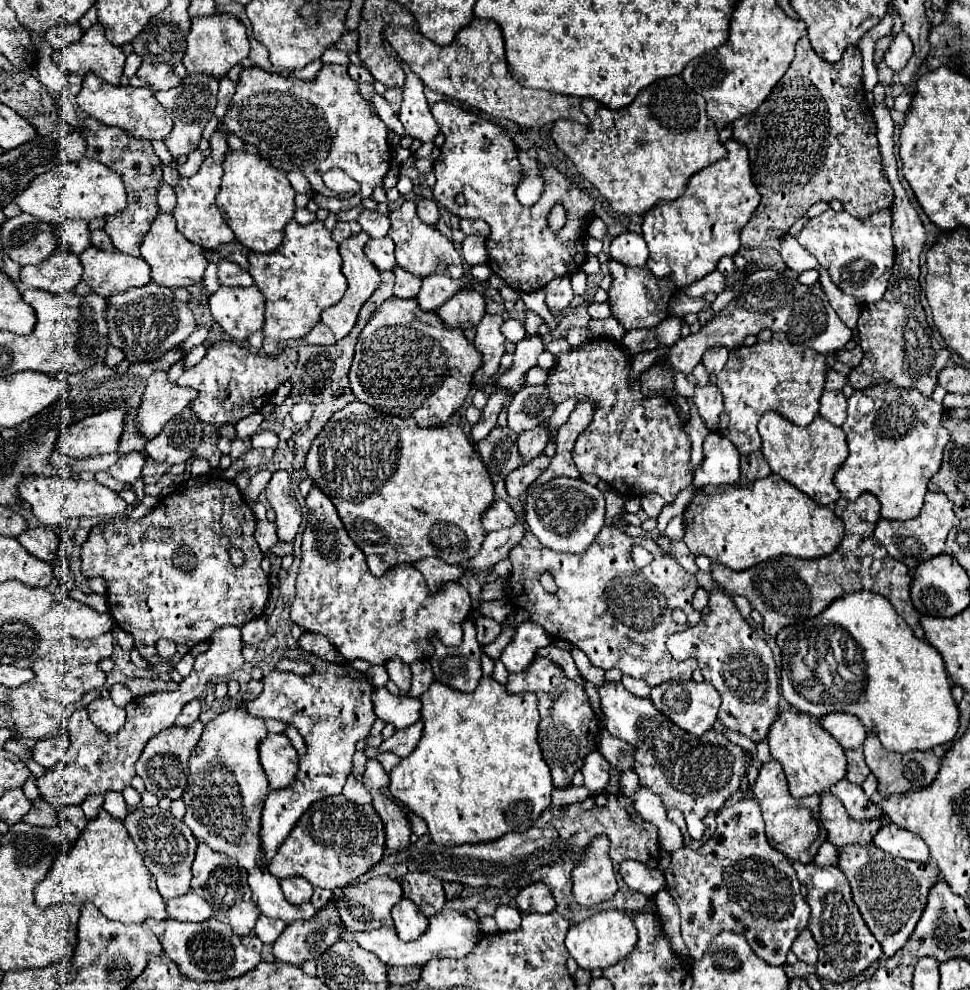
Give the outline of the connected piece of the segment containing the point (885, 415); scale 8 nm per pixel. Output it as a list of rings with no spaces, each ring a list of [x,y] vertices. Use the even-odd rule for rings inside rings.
[[[893,383],[871,385],[865,391],[855,391],[847,403],[849,403],[847,419],[841,425],[841,429],[847,435],[849,457],[845,459],[845,463],[835,473],[835,485],[841,491],[841,497],[853,501],[863,491],[867,491],[879,499],[881,517],[899,519],[899,521],[907,521],[907,519],[917,517],[921,507],[923,507],[927,483],[937,473],[937,469],[941,465],[943,449],[949,443],[949,431],[941,425],[943,405],[933,401],[931,397],[921,395],[917,389],[901,389],[901,387],[895,387]],[[863,395],[873,399],[873,409],[869,413],[861,413],[857,407],[859,397],[863,397]]]

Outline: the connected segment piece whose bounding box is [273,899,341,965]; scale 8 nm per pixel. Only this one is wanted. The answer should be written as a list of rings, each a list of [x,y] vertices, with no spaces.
[[[333,899],[329,907],[321,907],[317,915],[305,923],[289,923],[283,935],[273,943],[275,959],[301,965],[331,947],[341,933],[337,903],[339,899]]]

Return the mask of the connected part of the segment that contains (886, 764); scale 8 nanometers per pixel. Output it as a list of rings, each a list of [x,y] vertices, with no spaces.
[[[867,733],[863,749],[865,749],[865,763],[871,769],[871,773],[877,777],[879,791],[883,795],[917,791],[921,787],[931,785],[933,779],[935,779],[935,775],[937,775],[937,771],[939,771],[939,765],[941,765],[941,759],[933,751],[909,751],[909,753],[885,751],[881,747],[881,741],[873,733]]]

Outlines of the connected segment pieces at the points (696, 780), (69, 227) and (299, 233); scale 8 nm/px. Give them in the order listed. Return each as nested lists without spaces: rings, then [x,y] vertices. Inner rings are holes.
[[[605,681],[597,691],[601,709],[607,717],[607,731],[613,737],[629,741],[635,751],[635,773],[639,775],[641,787],[659,795],[667,809],[679,809],[685,815],[689,835],[701,839],[705,815],[709,815],[709,811],[719,811],[723,801],[739,789],[739,777],[745,775],[743,749],[715,729],[707,731],[703,737],[687,735],[661,715],[651,699],[635,697],[625,691],[621,683]]]
[[[71,219],[71,221],[59,223],[57,235],[59,235],[61,245],[75,255],[81,255],[91,245],[91,241],[89,241],[91,231],[83,219]]]
[[[291,221],[285,227],[285,241],[279,249],[263,255],[249,253],[249,273],[255,285],[265,295],[265,325],[263,325],[263,351],[277,353],[277,343],[287,339],[305,337],[321,319],[321,311],[341,301],[347,279],[341,273],[341,255],[337,241],[325,229],[323,221],[299,225]]]

